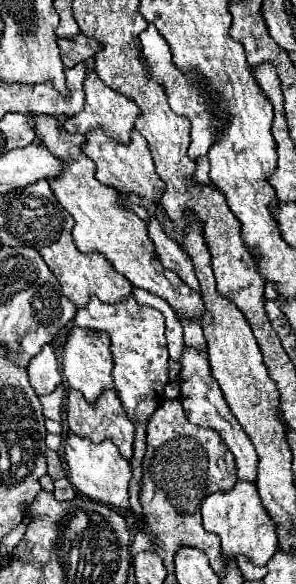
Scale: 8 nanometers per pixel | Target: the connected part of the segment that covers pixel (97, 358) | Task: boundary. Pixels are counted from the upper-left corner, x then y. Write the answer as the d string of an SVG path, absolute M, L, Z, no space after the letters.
M74 327L68 335L68 341L66 341L64 353L62 353L62 373L68 379L68 385L72 389L80 391L88 403L96 403L96 399L102 395L102 391L114 389L112 369L114 369L114 359L110 353L110 337L102 331Z

